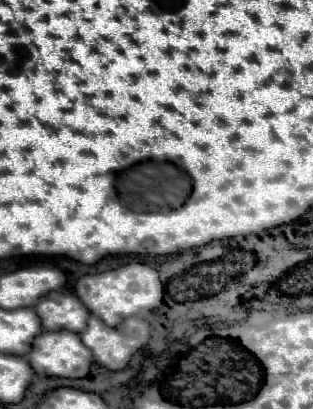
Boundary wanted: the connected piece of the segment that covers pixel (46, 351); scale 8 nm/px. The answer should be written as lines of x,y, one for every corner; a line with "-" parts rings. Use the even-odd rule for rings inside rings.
45,331
39,337
35,337
33,351
27,355
29,363
33,365
35,373
49,375
49,377
87,377
93,367
93,353
83,345
81,337
73,331

